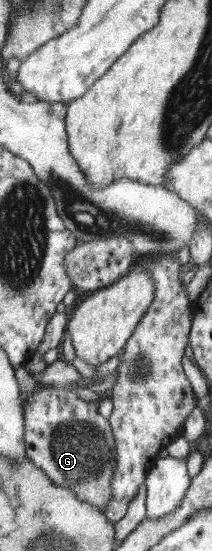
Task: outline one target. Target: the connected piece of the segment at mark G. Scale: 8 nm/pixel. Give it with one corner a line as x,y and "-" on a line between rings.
41,385
28,399
25,399
25,394
23,394
23,401
25,403
25,442
27,457
29,457
38,467
41,467
41,470
44,470
55,484
74,490
81,501
93,503
103,512
106,512
106,506
109,504
110,498
112,497
112,480
114,479
114,474
117,468
116,438
111,423
109,423
109,419
100,414
99,403
81,400
79,394
76,392
76,387
66,390
64,387
46,387
45,385

